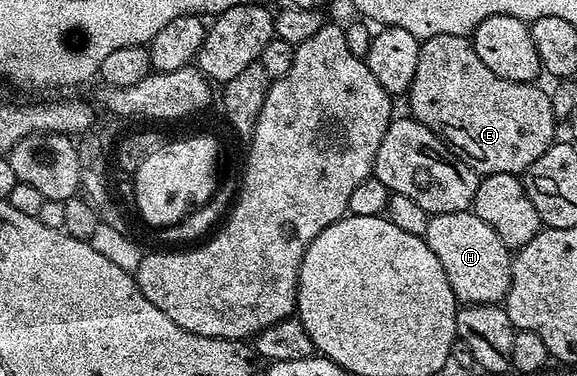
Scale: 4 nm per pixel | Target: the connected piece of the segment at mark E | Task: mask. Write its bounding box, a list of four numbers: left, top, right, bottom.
[406,35,558,176]

